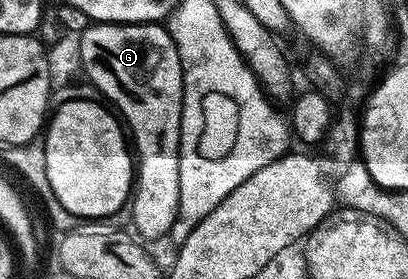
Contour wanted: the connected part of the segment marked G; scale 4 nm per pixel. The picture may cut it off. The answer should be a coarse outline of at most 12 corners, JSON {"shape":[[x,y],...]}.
{"shape":[[159,24],[80,34],[133,139],[146,241],[179,216],[183,72]]}

